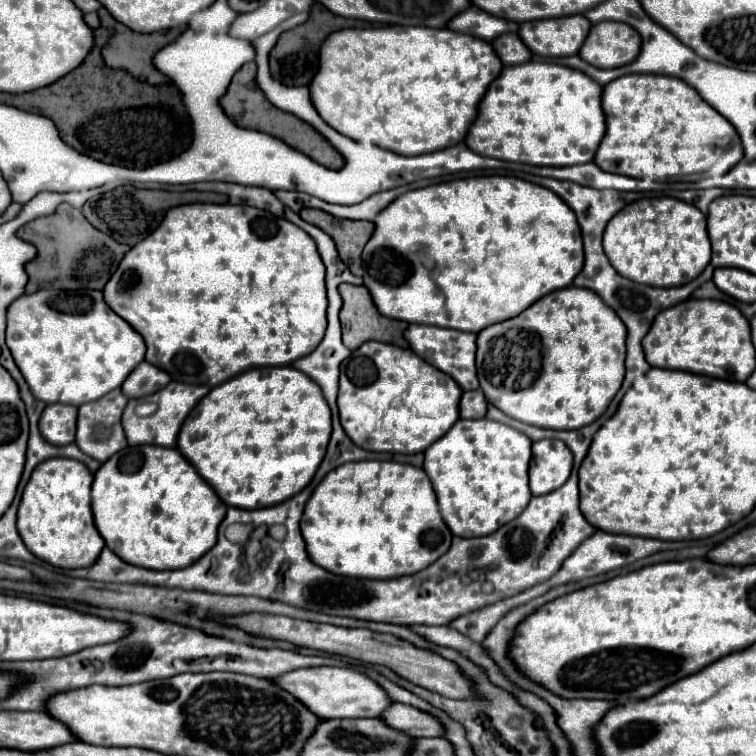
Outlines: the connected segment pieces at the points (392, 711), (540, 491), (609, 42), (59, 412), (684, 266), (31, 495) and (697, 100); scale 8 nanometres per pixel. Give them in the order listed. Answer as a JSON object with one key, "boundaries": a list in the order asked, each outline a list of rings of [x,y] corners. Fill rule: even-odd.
{"boundaries":[[[[393,703],[379,715],[379,719],[387,723],[391,729],[403,731],[411,737],[441,737],[443,735],[443,727],[435,717],[411,705]]],[[[541,439],[531,447],[529,487],[533,495],[545,495],[559,489],[571,473],[573,453],[559,439]]],[[[601,21],[591,25],[579,57],[599,69],[613,69],[635,61],[639,51],[641,37],[633,27],[617,21]]],[[[61,403],[47,405],[39,419],[39,431],[51,445],[69,445],[75,441],[75,421],[77,407]]],[[[673,197],[629,203],[607,223],[603,249],[615,271],[635,283],[651,287],[685,285],[693,281],[711,259],[705,215],[695,205]]],[[[75,459],[43,461],[31,475],[17,511],[17,531],[27,549],[41,561],[61,569],[81,569],[97,561],[105,547],[93,525],[89,469]]],[[[623,75],[603,87],[605,135],[595,163],[607,173],[651,181],[699,181],[723,175],[743,157],[733,125],[685,81],[667,75]]]]}

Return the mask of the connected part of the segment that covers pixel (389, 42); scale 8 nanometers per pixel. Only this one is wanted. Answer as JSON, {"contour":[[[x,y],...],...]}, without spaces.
{"contour":[[[389,25],[375,29],[339,29],[319,47],[319,69],[309,83],[315,109],[327,125],[345,137],[367,141],[399,155],[421,155],[457,145],[465,139],[477,105],[489,83],[501,73],[503,63],[487,41],[451,29]]]}

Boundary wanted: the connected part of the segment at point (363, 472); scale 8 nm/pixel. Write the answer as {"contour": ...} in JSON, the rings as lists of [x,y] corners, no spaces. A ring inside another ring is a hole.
{"contour":[[[353,461],[329,471],[305,503],[301,533],[315,565],[335,575],[363,579],[395,579],[419,573],[445,555],[453,539],[439,515],[437,497],[425,471],[395,461]]]}

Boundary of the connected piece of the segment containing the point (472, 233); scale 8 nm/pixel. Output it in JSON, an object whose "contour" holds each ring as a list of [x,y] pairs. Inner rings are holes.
{"contour":[[[501,175],[469,177],[469,179],[453,179],[449,183],[431,185],[425,189],[407,191],[405,195],[397,197],[393,201],[393,205],[383,209],[383,213],[379,213],[379,217],[375,219],[375,233],[371,235],[371,239],[363,251],[363,267],[365,267],[363,281],[365,281],[367,289],[371,291],[375,307],[379,309],[381,315],[385,315],[389,319],[407,321],[407,323],[423,323],[423,325],[477,333],[477,331],[485,329],[487,325],[493,325],[493,323],[519,315],[521,311],[525,311],[531,303],[535,303],[543,295],[571,285],[573,277],[583,267],[583,243],[581,243],[581,231],[579,231],[575,213],[571,213],[571,209],[559,197],[555,197],[553,191],[533,185],[529,181],[517,179],[517,177],[501,177]]]}

